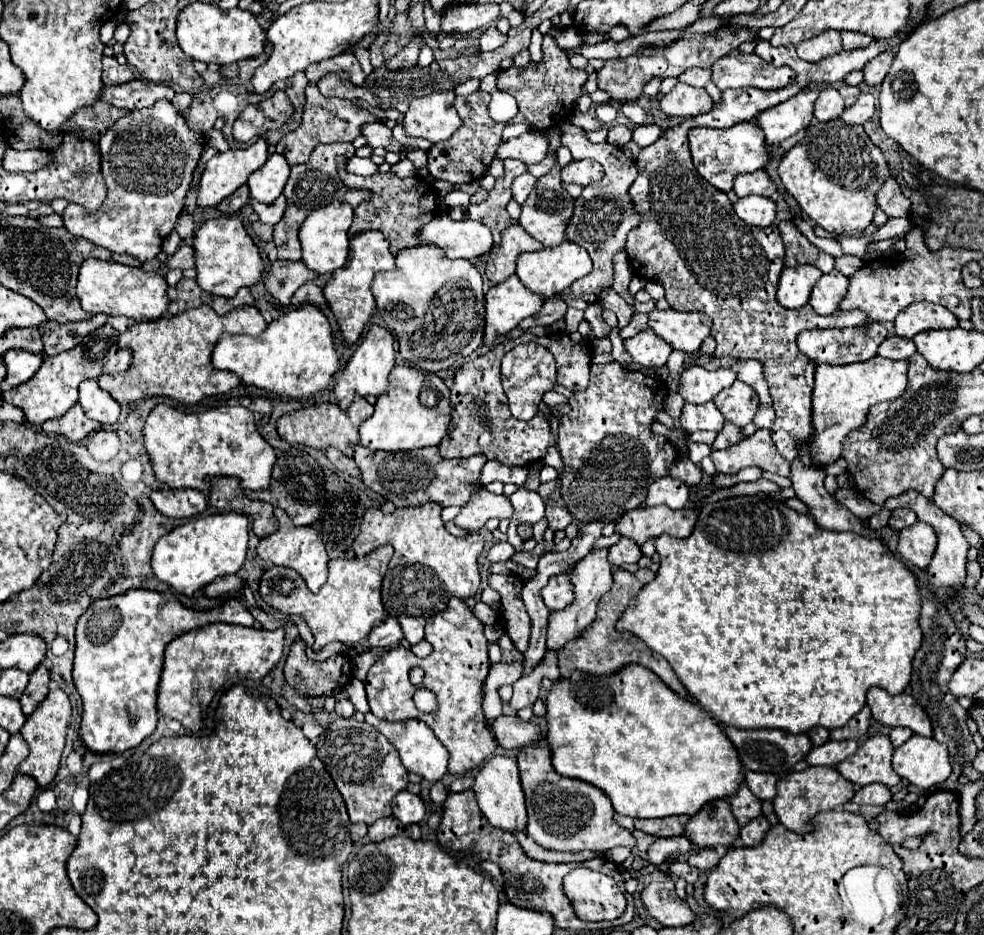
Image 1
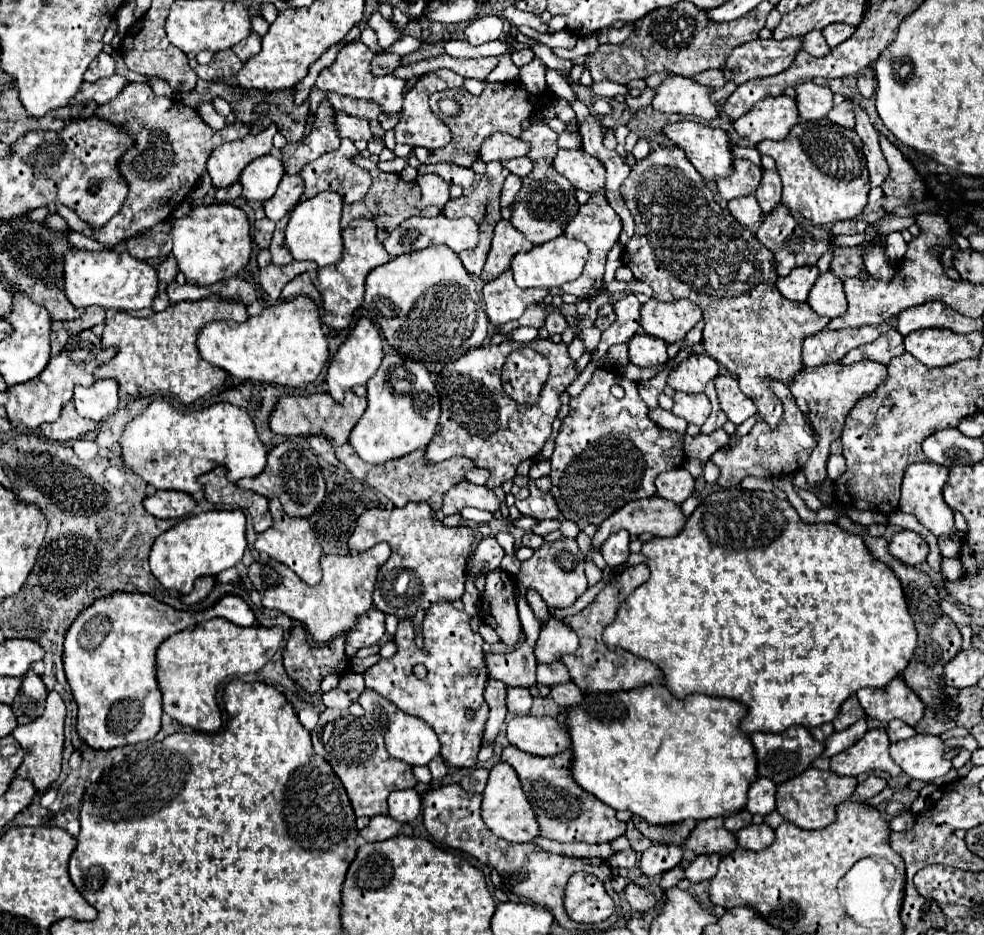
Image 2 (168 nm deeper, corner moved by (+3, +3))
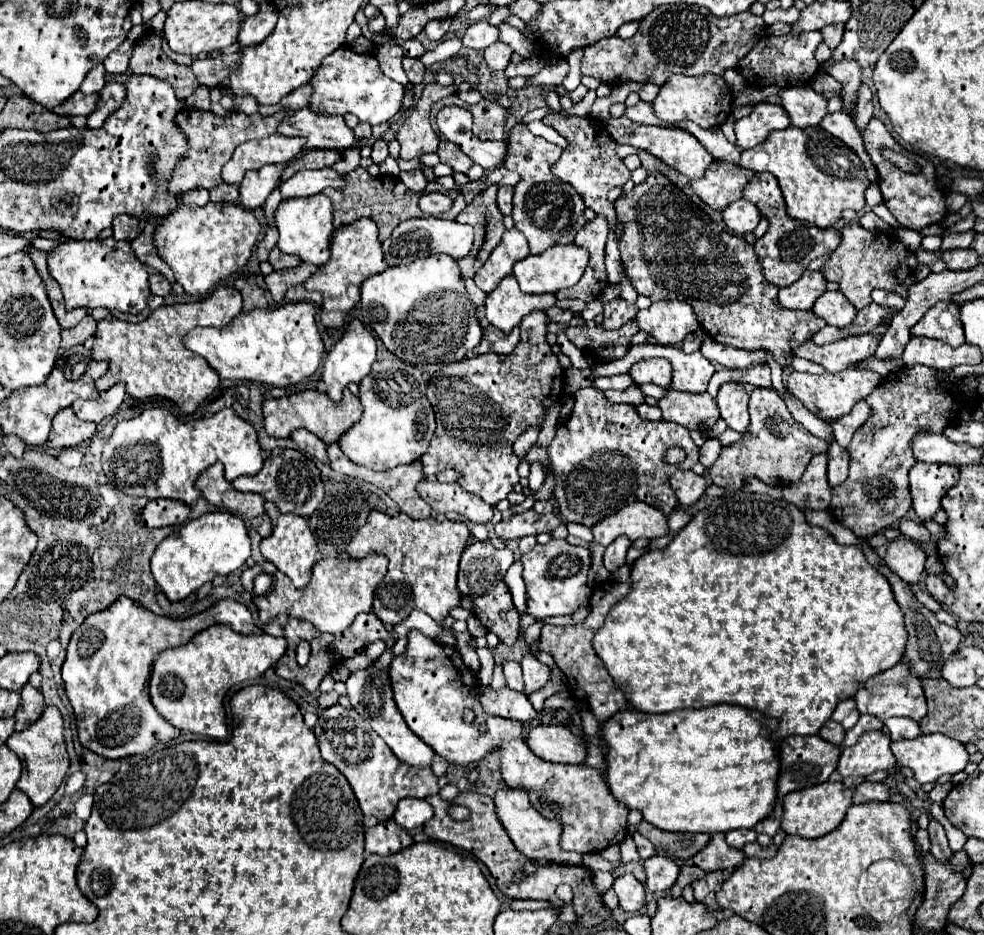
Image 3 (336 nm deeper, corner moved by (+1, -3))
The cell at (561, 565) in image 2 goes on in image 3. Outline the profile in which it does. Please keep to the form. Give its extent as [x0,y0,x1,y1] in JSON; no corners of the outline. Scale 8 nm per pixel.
[523,540,589,618]

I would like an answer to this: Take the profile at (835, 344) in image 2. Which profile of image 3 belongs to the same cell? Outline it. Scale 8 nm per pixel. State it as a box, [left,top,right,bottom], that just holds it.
[793,334,879,372]

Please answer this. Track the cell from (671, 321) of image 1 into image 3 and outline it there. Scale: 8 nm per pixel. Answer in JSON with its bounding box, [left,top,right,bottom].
[635,300,699,346]

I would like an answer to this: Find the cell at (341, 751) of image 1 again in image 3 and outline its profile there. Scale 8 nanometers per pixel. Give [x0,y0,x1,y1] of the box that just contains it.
[313,704,439,822]

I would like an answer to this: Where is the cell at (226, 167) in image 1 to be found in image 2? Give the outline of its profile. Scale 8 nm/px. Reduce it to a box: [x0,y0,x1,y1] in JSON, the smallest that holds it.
[207,124,279,188]

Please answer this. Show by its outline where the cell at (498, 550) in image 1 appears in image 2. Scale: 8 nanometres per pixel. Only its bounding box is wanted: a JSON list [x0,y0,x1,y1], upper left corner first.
[467,536,505,574]

